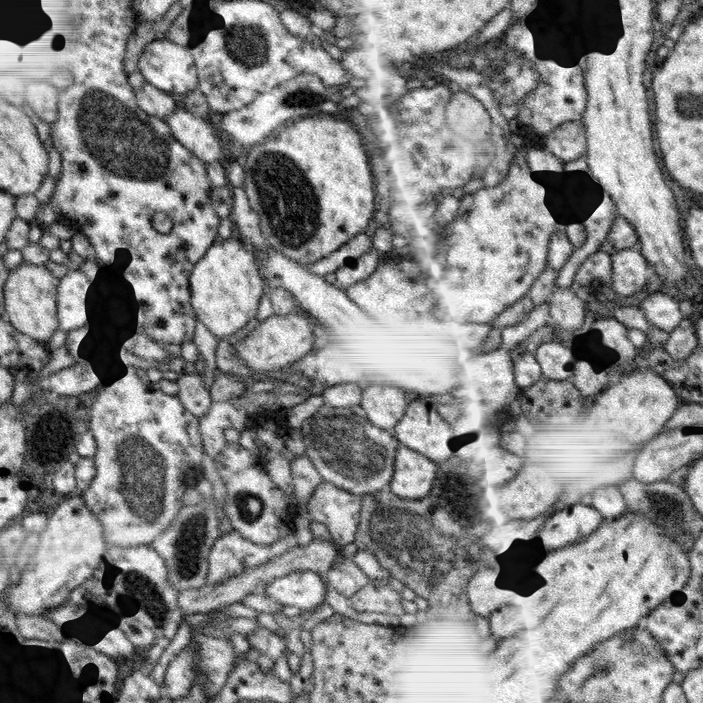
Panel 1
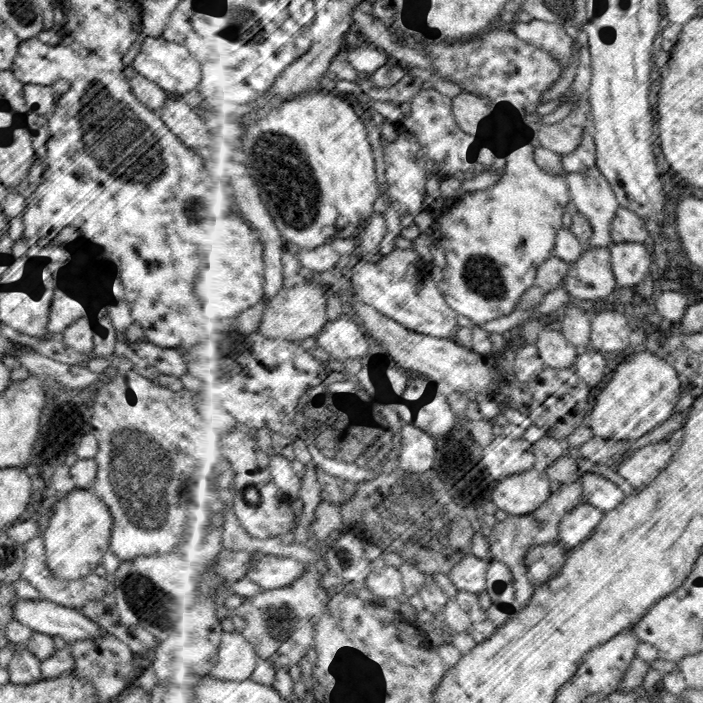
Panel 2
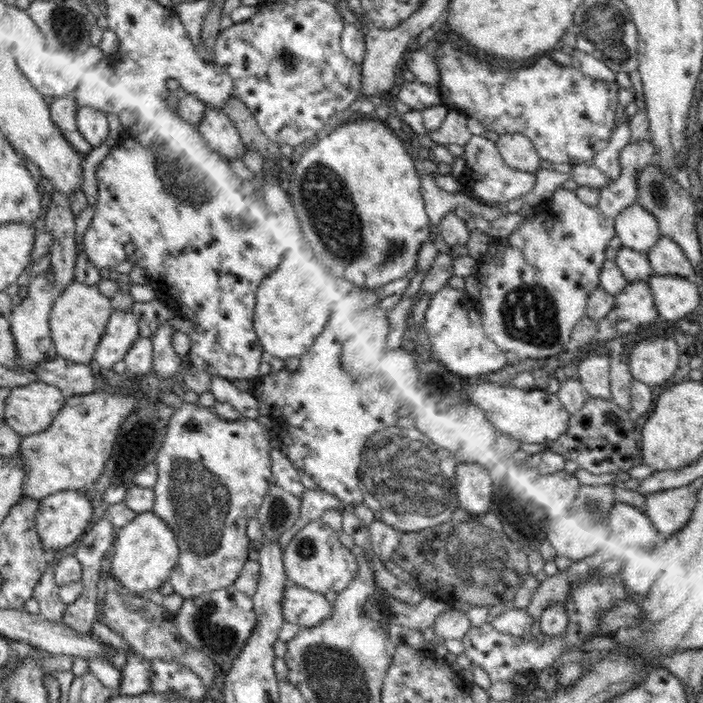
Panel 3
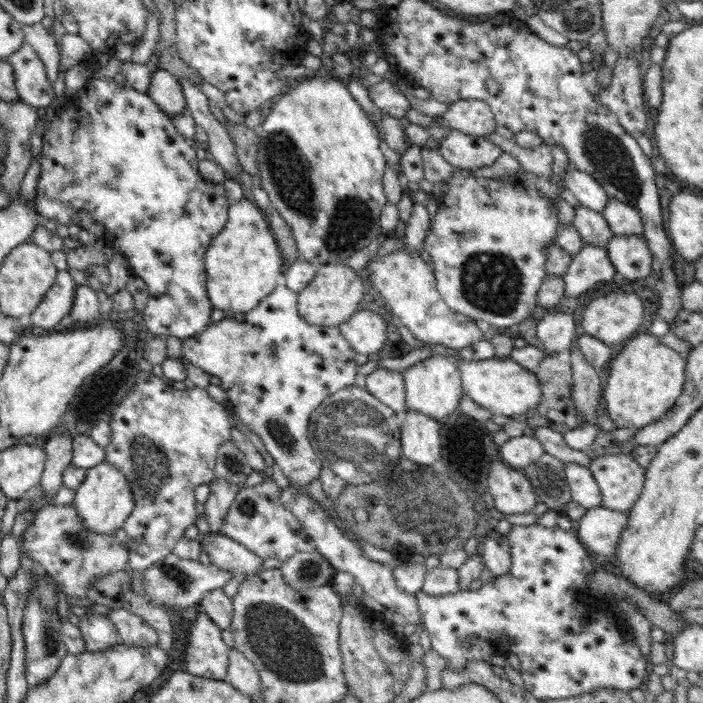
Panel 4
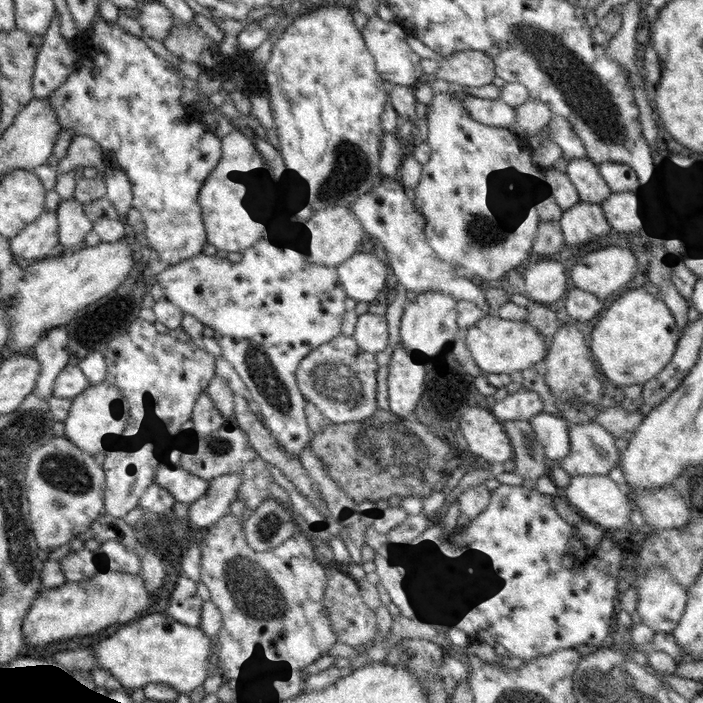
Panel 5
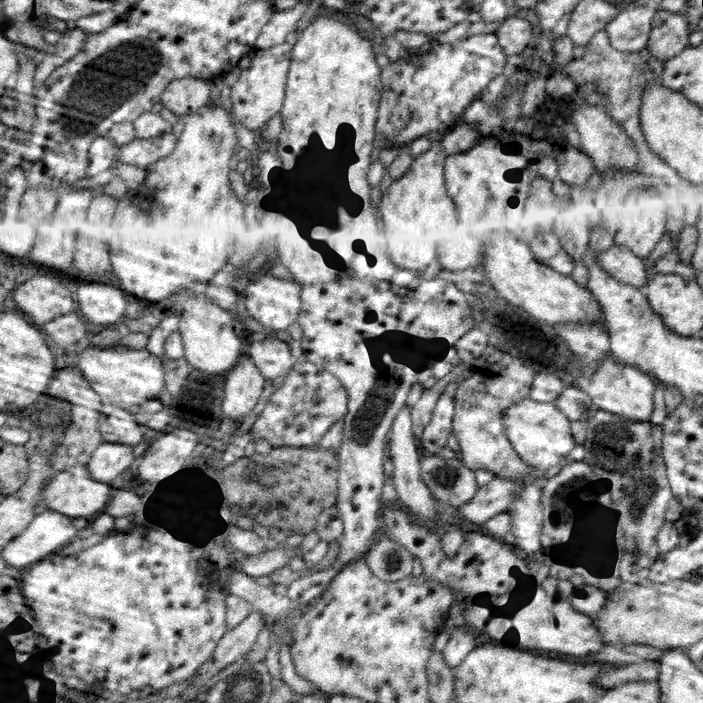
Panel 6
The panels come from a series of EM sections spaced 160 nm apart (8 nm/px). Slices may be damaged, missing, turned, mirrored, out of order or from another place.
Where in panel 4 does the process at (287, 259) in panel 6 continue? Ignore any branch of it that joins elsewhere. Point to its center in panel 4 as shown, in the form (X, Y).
(336, 294)

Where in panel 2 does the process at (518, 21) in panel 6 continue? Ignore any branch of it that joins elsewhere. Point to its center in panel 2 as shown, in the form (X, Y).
(177, 116)

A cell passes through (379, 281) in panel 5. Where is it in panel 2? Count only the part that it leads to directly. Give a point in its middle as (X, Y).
(344, 341)

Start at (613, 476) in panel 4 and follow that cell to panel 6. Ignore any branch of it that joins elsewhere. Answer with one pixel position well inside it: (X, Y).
(74, 494)

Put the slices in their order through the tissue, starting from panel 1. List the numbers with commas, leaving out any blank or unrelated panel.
1, 2, 3, 4, 5, 6

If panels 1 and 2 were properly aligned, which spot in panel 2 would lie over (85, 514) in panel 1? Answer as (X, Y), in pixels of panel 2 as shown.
(83, 515)

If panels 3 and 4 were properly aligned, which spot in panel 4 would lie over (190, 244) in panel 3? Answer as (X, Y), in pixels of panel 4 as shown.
(134, 205)

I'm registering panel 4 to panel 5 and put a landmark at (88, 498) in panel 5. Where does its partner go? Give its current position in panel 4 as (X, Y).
(114, 564)

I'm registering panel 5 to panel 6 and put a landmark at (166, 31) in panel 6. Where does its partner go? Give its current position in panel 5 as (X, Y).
(493, 0)

